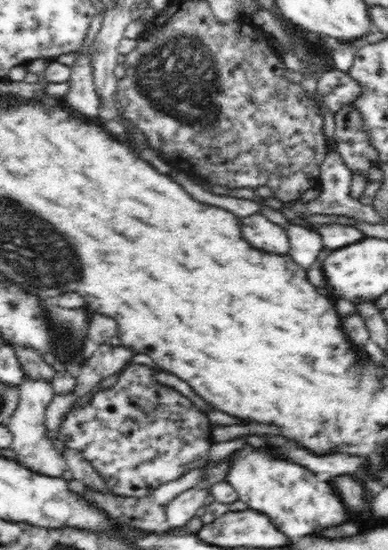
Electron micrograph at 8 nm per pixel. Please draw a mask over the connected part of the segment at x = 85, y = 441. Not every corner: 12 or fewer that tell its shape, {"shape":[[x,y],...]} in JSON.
{"shape":[[131,363],[57,434],[113,495],[209,463],[212,423]]}

